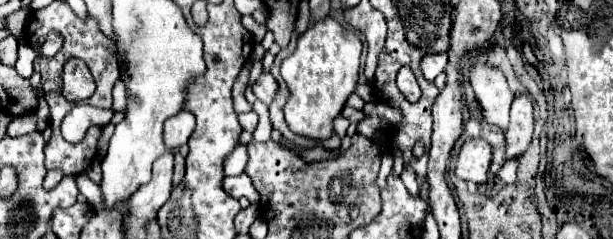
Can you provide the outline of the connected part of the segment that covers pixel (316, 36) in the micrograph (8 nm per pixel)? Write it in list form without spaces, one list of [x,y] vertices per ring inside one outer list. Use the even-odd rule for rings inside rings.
[[[332,17],[316,21],[302,37],[298,37],[296,51],[282,61],[280,69],[290,91],[290,97],[282,111],[292,133],[316,143],[332,135],[334,117],[340,115],[346,99],[356,89],[360,53],[362,41],[358,35],[350,29],[344,29]]]

